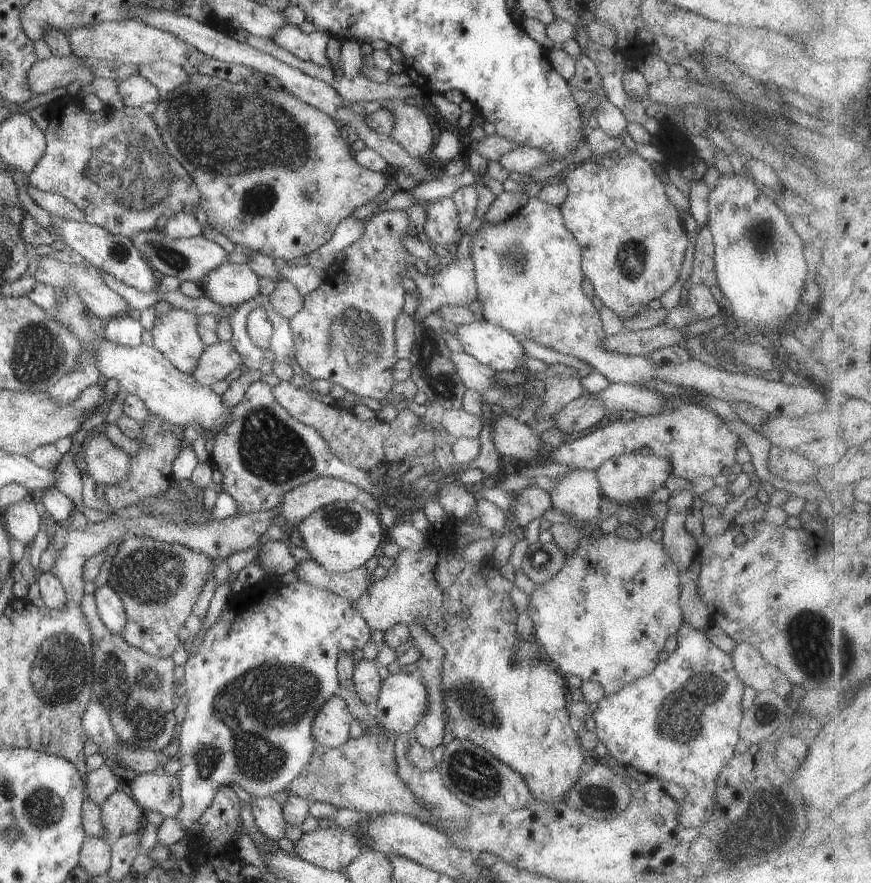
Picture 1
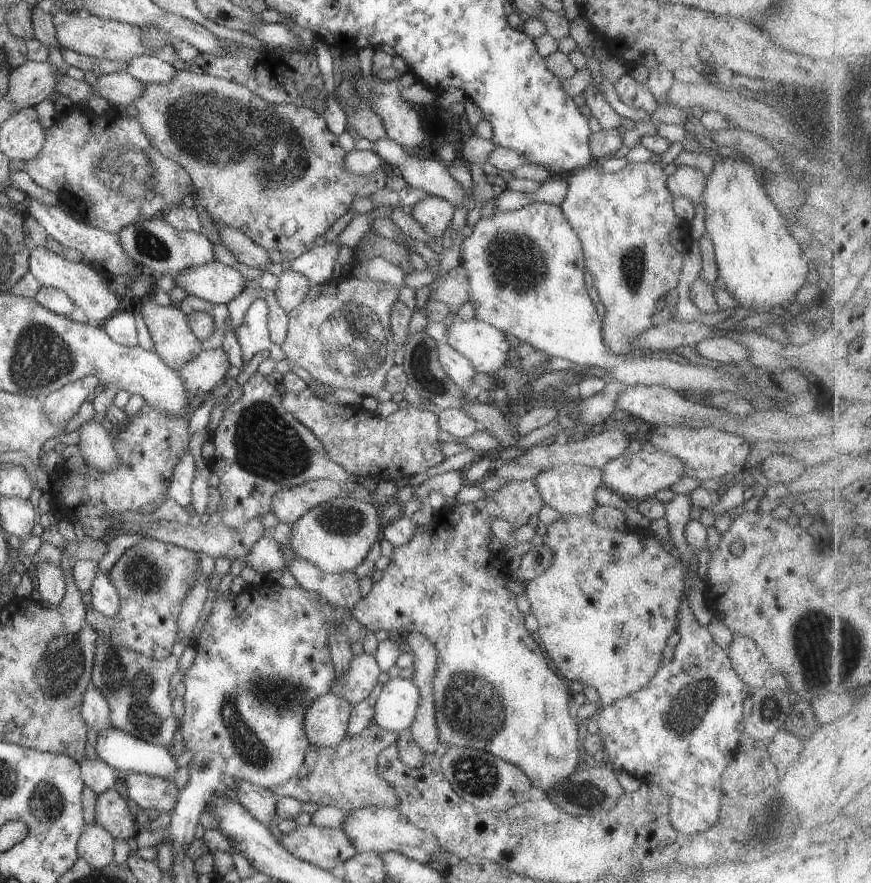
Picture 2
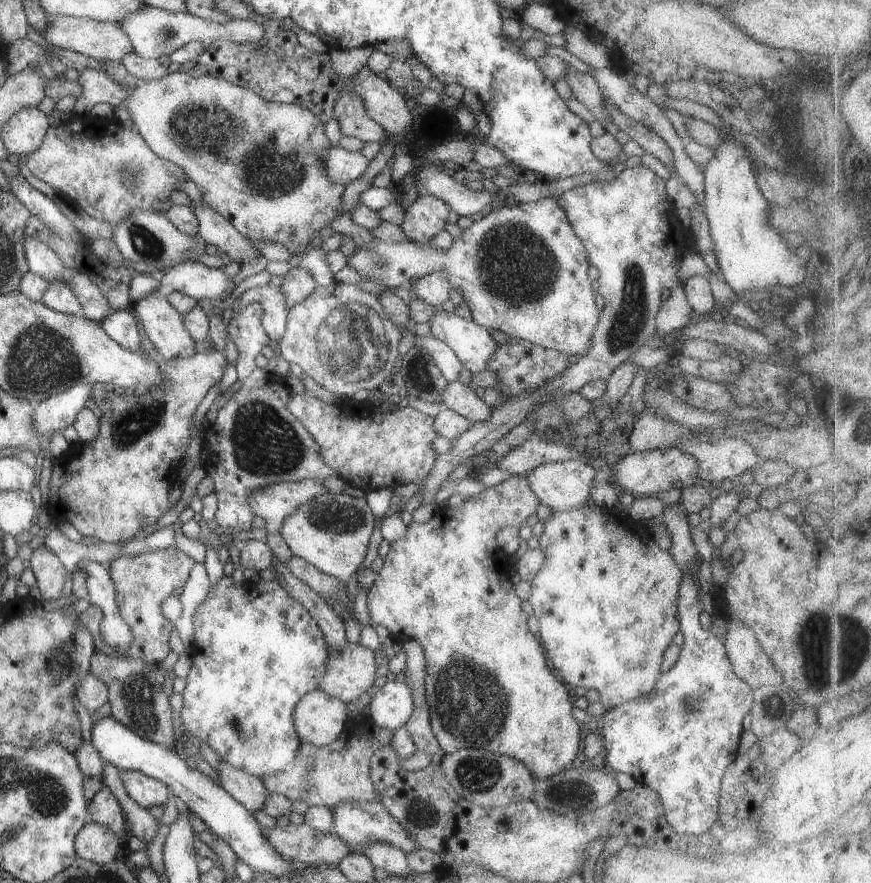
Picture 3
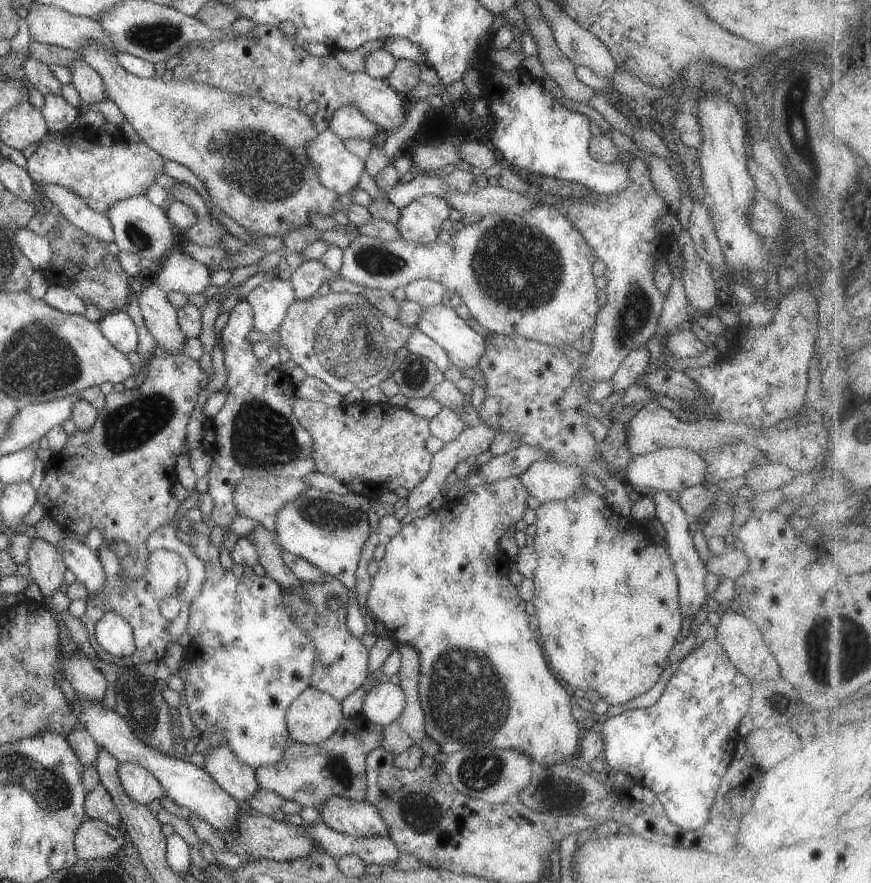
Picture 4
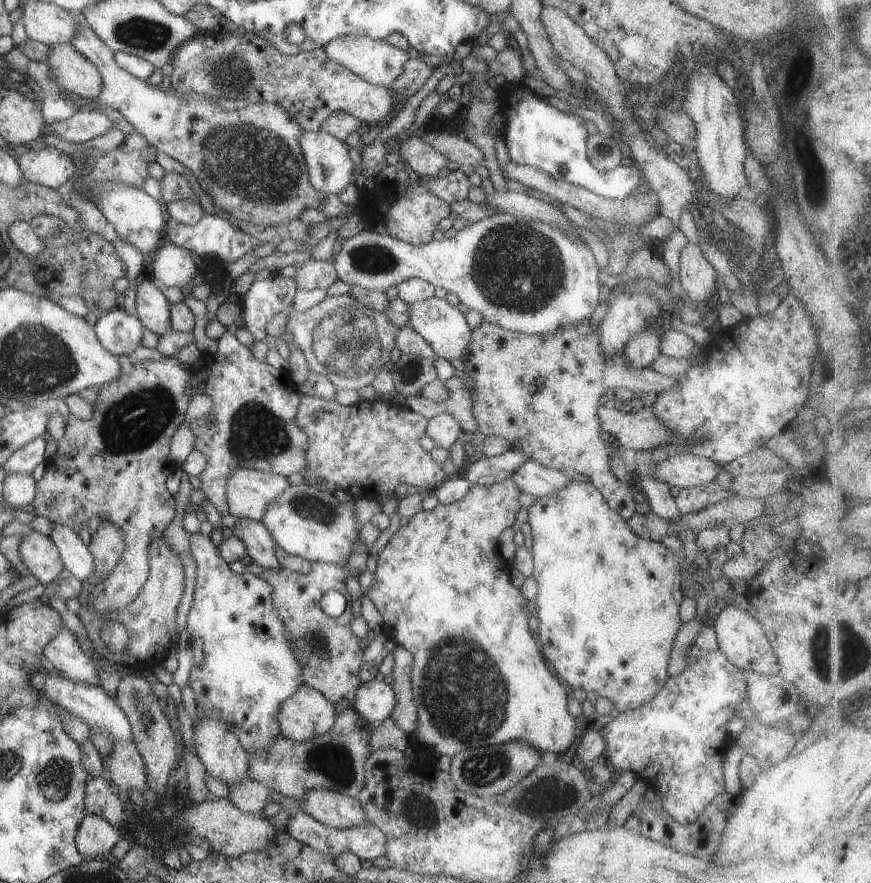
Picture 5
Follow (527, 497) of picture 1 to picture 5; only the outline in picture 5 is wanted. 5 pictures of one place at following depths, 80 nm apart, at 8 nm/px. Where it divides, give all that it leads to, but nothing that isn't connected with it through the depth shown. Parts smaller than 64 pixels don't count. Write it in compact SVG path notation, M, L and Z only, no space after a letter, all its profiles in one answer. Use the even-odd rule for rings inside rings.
M505 478L488 486L472 485L461 500L457 500L453 504L438 503L429 511L421 510L411 516L407 524L403 524L395 530L395 534L378 554L377 567L366 595L383 619L383 630L391 630L389 638L393 638L395 645L409 650L413 656L411 694L417 704L417 724L415 724L415 730L409 734L409 739L413 740L415 746L431 748L435 755L447 755L451 758L464 749L497 746L497 744L505 744L505 742L513 742L513 740L527 742L540 755L546 752L560 755L570 748L574 740L575 722L567 712L566 700L568 697L565 688L559 684L557 678L551 676L551 672L547 670L547 666L543 662L543 656L535 644L536 640L533 640L527 626L529 614L526 610L526 600L520 590L511 584L508 576L511 563L499 554L499 546L497 546L499 534L516 521L515 514L521 508L518 504L518 496L522 493L511 478Z

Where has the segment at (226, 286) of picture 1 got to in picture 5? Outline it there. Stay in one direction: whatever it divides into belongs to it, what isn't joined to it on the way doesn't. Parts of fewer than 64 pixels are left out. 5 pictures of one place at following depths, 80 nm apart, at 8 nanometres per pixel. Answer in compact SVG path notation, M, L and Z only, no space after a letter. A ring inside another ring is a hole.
M166 240L151 258L151 272L165 287L177 287L181 290L189 285L193 288L195 276L203 273L203 270L191 260L189 251Z

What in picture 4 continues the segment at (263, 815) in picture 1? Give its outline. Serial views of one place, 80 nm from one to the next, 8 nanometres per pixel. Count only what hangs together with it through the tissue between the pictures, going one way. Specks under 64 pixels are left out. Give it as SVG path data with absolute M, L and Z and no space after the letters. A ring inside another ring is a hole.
M221 744L209 748L203 756L203 769L228 796L240 804L247 804L259 790L254 770L237 762L229 746Z

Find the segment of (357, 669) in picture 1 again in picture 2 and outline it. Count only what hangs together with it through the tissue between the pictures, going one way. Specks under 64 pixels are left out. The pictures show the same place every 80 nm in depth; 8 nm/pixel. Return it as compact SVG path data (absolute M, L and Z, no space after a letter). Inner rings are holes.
M357 654L351 659L349 672L343 676L341 682L337 680L330 692L345 698L353 706L367 698L377 684L380 673L377 662L371 654Z

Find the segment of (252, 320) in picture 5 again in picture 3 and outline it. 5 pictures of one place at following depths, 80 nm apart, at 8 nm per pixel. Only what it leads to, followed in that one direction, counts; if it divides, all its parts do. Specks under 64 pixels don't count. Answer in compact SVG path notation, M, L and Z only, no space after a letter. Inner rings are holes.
M257 286L256 288L246 290L237 298L233 306L233 312L241 310L243 306L251 302L259 302L263 316L261 316L261 328L267 334L270 343L276 345L283 330L285 330L285 322L288 308L285 308L285 296L281 292L280 286Z

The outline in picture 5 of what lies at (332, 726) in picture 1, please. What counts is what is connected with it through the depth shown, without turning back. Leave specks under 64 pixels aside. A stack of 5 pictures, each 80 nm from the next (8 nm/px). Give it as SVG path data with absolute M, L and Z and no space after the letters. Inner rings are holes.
M301 685L277 708L279 733L293 742L307 742L325 734L335 720L333 703L323 694Z

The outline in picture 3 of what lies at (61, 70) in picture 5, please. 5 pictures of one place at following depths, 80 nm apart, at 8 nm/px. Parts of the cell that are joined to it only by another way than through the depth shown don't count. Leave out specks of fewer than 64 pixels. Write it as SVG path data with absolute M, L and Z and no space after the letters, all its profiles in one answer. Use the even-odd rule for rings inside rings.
M85 68L76 82L81 86L81 96L76 98L71 114L79 118L88 117L89 110L97 103L124 106L129 94L129 88L123 88L119 82L99 70Z

